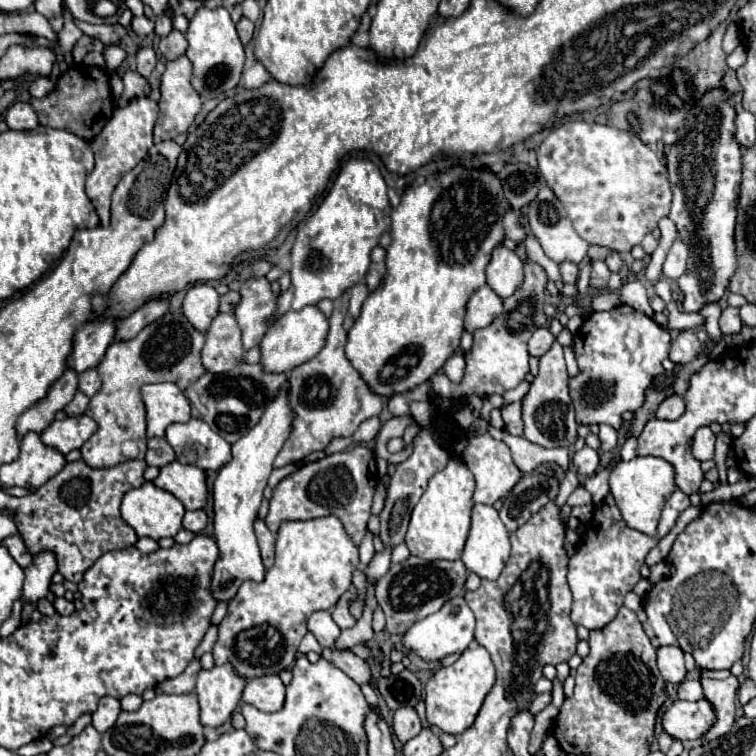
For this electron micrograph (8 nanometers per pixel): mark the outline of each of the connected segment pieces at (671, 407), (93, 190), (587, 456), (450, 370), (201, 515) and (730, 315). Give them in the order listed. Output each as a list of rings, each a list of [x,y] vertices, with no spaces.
[[[671,395],[659,405],[657,417],[659,419],[679,419],[683,411],[685,411],[685,401],[679,395]]]
[[[135,97],[125,107],[117,107],[113,117],[105,123],[101,133],[91,141],[95,153],[95,169],[87,175],[87,195],[101,219],[101,225],[109,225],[111,217],[111,195],[119,179],[131,171],[145,155],[153,141],[153,125],[159,115],[159,105],[149,97]]]
[[[581,447],[575,457],[573,457],[573,465],[581,475],[595,475],[595,469],[599,467],[599,453],[591,447]]]
[[[455,353],[445,365],[443,365],[443,373],[453,381],[453,383],[461,383],[463,375],[465,375],[465,357],[463,353]]]
[[[203,509],[199,511],[187,511],[185,517],[183,517],[183,527],[193,531],[193,533],[201,533],[203,527],[207,525],[207,515]]]
[[[727,307],[723,309],[721,313],[721,319],[719,319],[719,327],[721,327],[721,333],[723,335],[735,335],[741,331],[741,317],[739,317],[739,309],[737,307]]]

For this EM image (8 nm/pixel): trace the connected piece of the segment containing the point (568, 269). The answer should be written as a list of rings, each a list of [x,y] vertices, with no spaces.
[[[563,261],[561,265],[561,277],[563,277],[563,283],[575,283],[577,277],[579,277],[579,267],[571,261]]]

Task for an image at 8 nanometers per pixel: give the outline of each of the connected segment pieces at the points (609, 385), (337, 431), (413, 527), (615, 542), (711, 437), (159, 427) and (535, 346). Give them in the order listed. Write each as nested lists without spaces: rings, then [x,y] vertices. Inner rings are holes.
[[[617,305],[605,313],[591,313],[575,333],[573,343],[579,375],[569,381],[569,391],[575,403],[577,423],[605,423],[619,429],[623,423],[621,415],[643,405],[645,389],[655,375],[663,373],[661,361],[667,359],[669,349],[669,331],[629,305]]]
[[[347,293],[339,297],[333,315],[329,317],[329,333],[325,339],[325,347],[313,359],[295,367],[295,371],[291,371],[289,375],[289,401],[295,411],[295,423],[273,467],[283,467],[287,463],[303,461],[309,453],[325,449],[333,437],[351,437],[361,423],[361,405],[363,405],[363,419],[381,413],[383,399],[367,391],[367,385],[363,383],[361,375],[351,367],[351,363],[345,357],[343,351],[347,343],[347,333],[343,329],[345,313],[347,313]]]
[[[451,459],[443,471],[437,471],[429,479],[429,487],[415,505],[405,535],[405,543],[411,555],[419,555],[421,559],[431,559],[431,561],[437,559],[455,561],[461,557],[469,533],[473,491],[475,491],[475,477],[461,459]]]
[[[675,489],[663,507],[657,535],[649,537],[635,529],[629,529],[623,523],[613,497],[607,495],[605,503],[595,509],[593,519],[581,537],[577,553],[569,559],[567,581],[569,581],[571,593],[573,593],[571,621],[575,625],[583,625],[587,629],[599,629],[617,615],[619,607],[623,605],[625,593],[631,591],[635,587],[635,583],[641,579],[639,571],[645,563],[647,553],[657,545],[657,541],[663,535],[667,535],[671,531],[677,517],[681,515],[681,511],[685,511],[687,507],[689,507],[689,497],[683,491]]]
[[[699,427],[693,437],[693,455],[699,461],[711,459],[715,451],[715,433],[709,427]]]
[[[175,383],[143,385],[141,395],[147,411],[147,437],[165,437],[167,425],[191,419],[191,405]]]
[[[539,327],[529,339],[529,353],[535,357],[541,357],[551,349],[553,343],[555,343],[555,335],[549,331],[549,327]]]

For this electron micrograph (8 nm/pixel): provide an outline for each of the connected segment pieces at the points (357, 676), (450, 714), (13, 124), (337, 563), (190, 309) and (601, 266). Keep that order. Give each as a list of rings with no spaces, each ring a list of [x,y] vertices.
[[[323,649],[321,655],[327,661],[335,663],[335,667],[343,669],[355,683],[371,685],[371,669],[369,669],[369,665],[363,659],[359,659],[357,655],[353,655],[351,651],[345,651],[345,649]]]
[[[473,643],[451,667],[441,667],[425,685],[427,721],[431,723],[431,727],[437,727],[443,733],[461,735],[465,729],[473,725],[483,705],[483,699],[491,691],[493,683],[495,683],[495,667],[491,663],[491,657],[481,645]]]
[[[13,103],[7,113],[5,113],[5,121],[9,125],[9,129],[35,129],[39,125],[37,113],[29,103]]]
[[[333,515],[307,521],[285,521],[277,533],[279,535],[275,545],[273,567],[265,571],[265,579],[261,583],[245,581],[239,587],[237,595],[229,601],[227,615],[219,625],[219,637],[213,645],[215,665],[231,663],[235,673],[245,679],[281,673],[295,661],[299,641],[307,633],[309,615],[319,609],[331,609],[337,605],[341,595],[351,589],[351,575],[359,563],[357,545],[351,543],[341,521],[335,519]]]
[[[207,283],[189,287],[183,301],[183,313],[197,331],[205,333],[211,325],[211,319],[215,319],[219,313],[219,293]]]
[[[593,261],[591,265],[593,265],[593,269],[591,269],[591,287],[595,287],[595,289],[607,287],[607,281],[609,281],[611,271],[605,265],[605,261]]]

